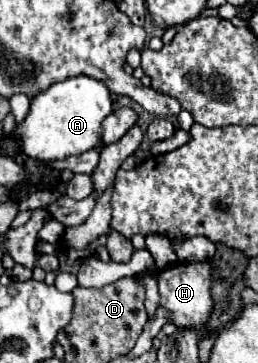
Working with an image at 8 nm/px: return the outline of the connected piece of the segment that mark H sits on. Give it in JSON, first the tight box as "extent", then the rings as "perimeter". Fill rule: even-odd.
{"extent":[155,263,213,327],"perimeter":[[[177,263],[169,269],[163,269],[155,275],[161,295],[161,305],[167,309],[171,323],[185,327],[185,325],[205,325],[207,317],[213,311],[211,299],[211,263]]]}

